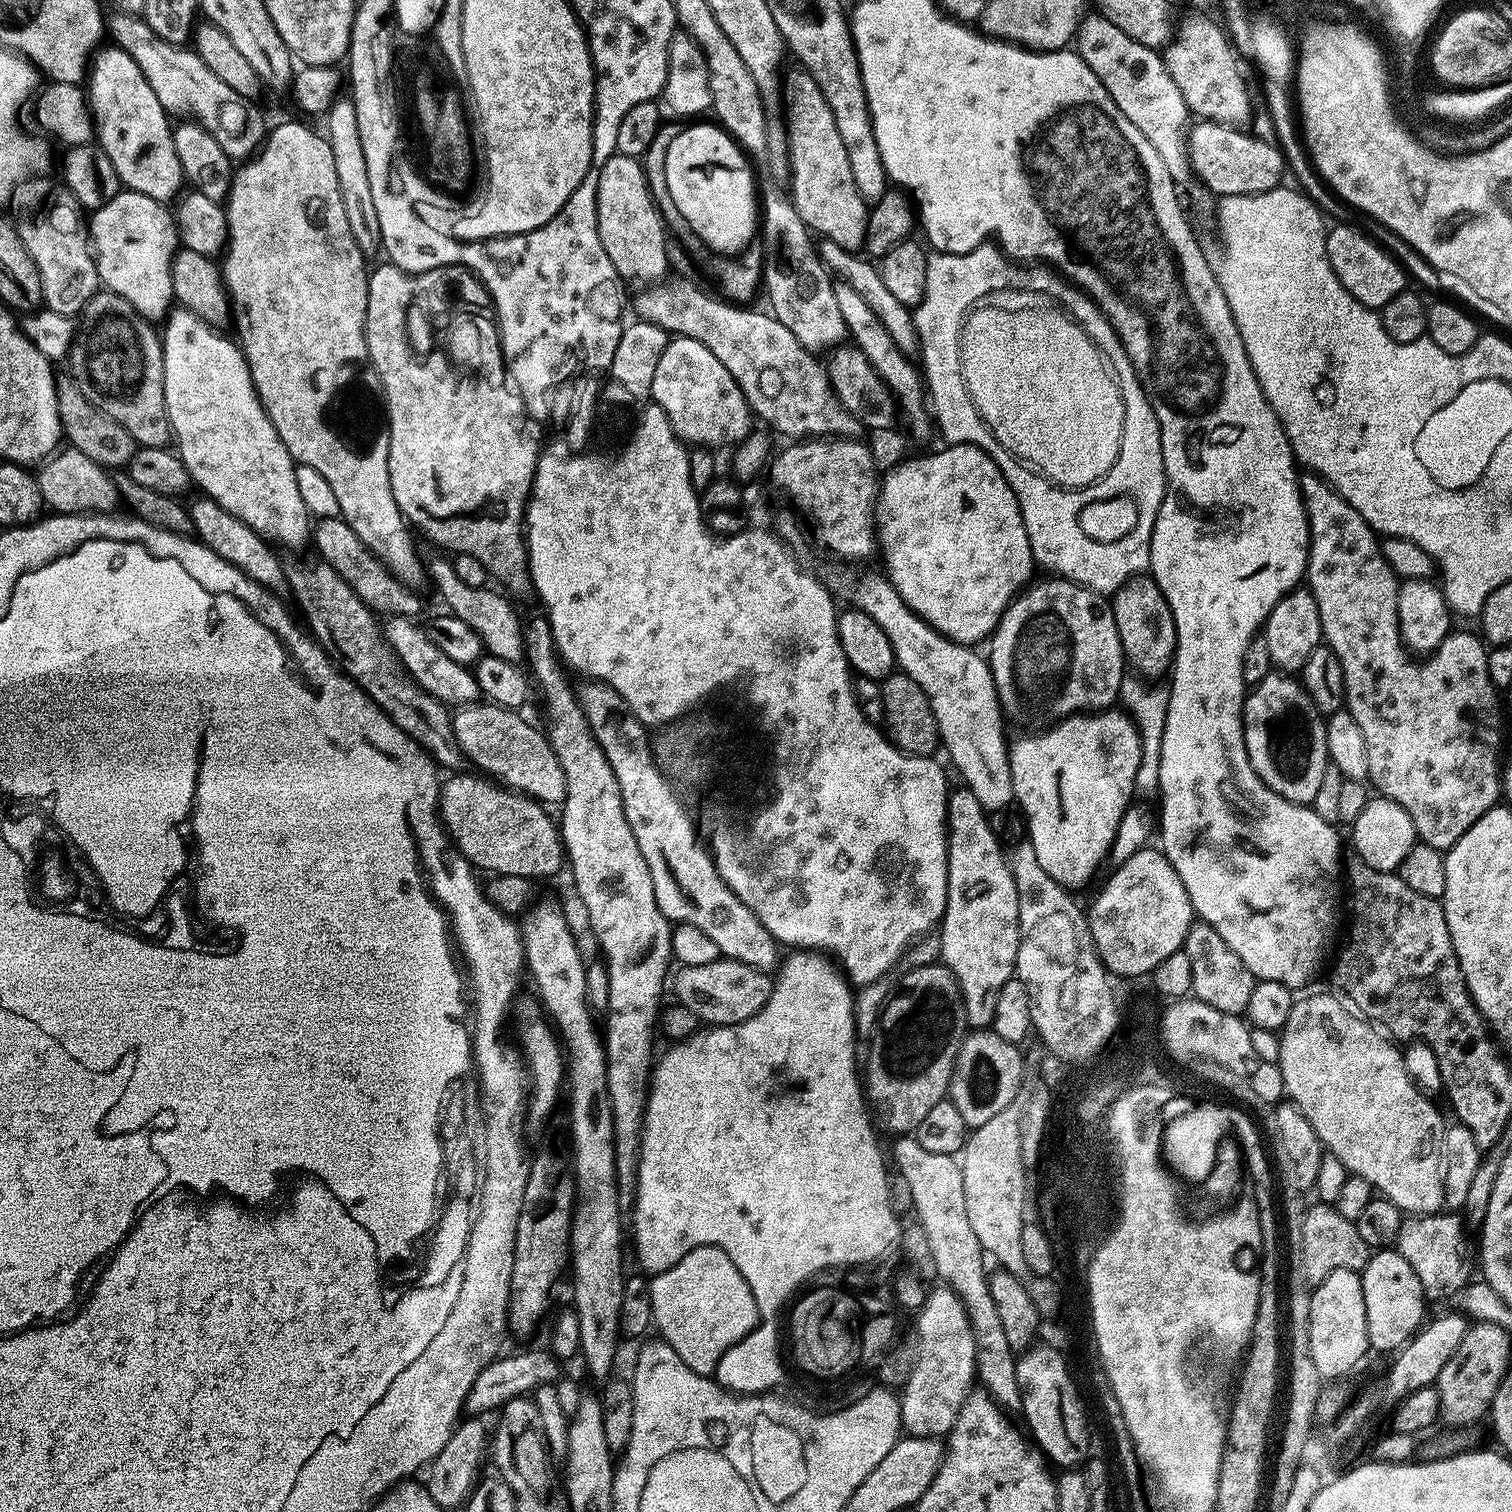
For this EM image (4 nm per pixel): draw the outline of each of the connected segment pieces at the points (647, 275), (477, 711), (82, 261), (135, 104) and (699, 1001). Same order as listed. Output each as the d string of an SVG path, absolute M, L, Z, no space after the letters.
M612 154L600 168L596 181L596 213L598 232L610 262L625 281L652 282L663 277L668 268L668 240L664 237L664 217L656 208L648 188L644 165L637 157Z
M473 702L457 707L452 716L452 729L469 761L477 764L481 773L503 782L541 802L564 799L564 775L558 758L548 745L548 737L532 724L527 724L519 711L495 702Z
M29 178L17 184L15 192L12 193L11 203L16 204L17 210L24 213L18 218L15 217L14 223L16 232L39 273L41 301L54 313L66 313L72 316L79 313L84 302L97 291L100 284L91 248L90 232L86 227L85 217L84 220L80 217L82 209L72 191L64 187L63 183L51 184L44 179L48 178Z
M115 46L103 48L91 57L90 67L86 73L86 97L92 112L95 139L99 148L110 158L116 176L125 189L149 195L150 198L161 202L168 202L168 199L179 190L180 183L183 185L186 180L174 150L173 125L168 124L169 113L165 112L162 102L158 102L154 90L150 90L150 82L142 78L142 70L138 70L138 62L134 62L130 54Z
M717 958L707 960L704 964L685 964L679 969L681 972L676 976L676 992L679 999L690 1010L694 1010L697 1021L708 1026L717 1024L736 1024L739 1020L745 1020L755 1016L756 1011L768 1001L772 992L772 980L767 971L750 966L746 962L729 958Z

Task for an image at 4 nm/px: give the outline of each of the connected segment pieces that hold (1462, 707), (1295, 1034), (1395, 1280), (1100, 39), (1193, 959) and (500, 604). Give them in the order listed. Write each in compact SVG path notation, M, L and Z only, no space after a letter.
M1308 470L1300 476L1300 496L1304 499L1304 509L1308 515L1308 571L1306 573L1306 587L1314 594L1314 600L1318 602L1318 612L1322 618L1322 630L1324 631L1323 643L1338 654L1338 660L1342 662L1344 674L1344 699L1346 711L1358 722L1362 730L1362 736L1366 738L1366 750L1368 751L1368 777L1373 789L1387 800L1398 802L1410 814L1416 826L1419 839L1425 844L1441 850L1447 850L1486 814L1486 810L1497 807L1502 796L1502 757L1500 758L1500 696L1501 693L1492 684L1490 670L1488 669L1489 649L1485 641L1475 632L1459 632L1453 630L1448 633L1442 643L1436 647L1434 654L1427 657L1425 664L1419 664L1419 659L1414 658L1404 646L1404 639L1400 636L1398 626L1398 590L1400 580L1396 572L1387 564L1383 556L1381 541L1377 533L1373 532L1370 525L1342 498L1342 494L1336 491L1322 476Z
M1316 992L1313 996L1304 996L1293 1003L1284 1027L1279 1033L1280 1058L1278 1067L1284 1079L1284 1091L1294 1101L1300 1112L1314 1126L1314 1134L1320 1139L1321 1145L1331 1155L1337 1156L1345 1168L1354 1176L1366 1178L1373 1189L1383 1199L1392 1200L1404 1214L1431 1214L1444 1208L1444 1130L1446 1120L1440 1117L1440 1112L1431 1104L1429 1097L1417 1088L1404 1065L1404 1056L1395 1048L1397 1045L1377 1025L1367 1021L1355 1011L1339 995L1328 992Z
M1376 1250L1369 1255L1362 1271L1360 1272L1360 1289L1366 1302L1366 1322L1368 1323L1369 1345L1381 1344L1384 1348L1399 1349L1408 1343L1414 1335L1414 1330L1419 1329L1425 1321L1424 1296L1426 1290L1410 1262L1402 1258L1402 1254L1395 1250Z
M1085 15L1074 29L1074 51L1090 66L1090 70L1098 76L1098 82L1106 86L1110 98L1114 98L1114 106L1142 130L1142 138L1158 150L1158 158L1166 162L1166 170L1170 170L1170 178L1177 185L1184 186L1193 179L1192 164L1188 160L1188 138L1186 129L1190 124L1190 113L1182 92L1178 90L1170 72L1166 70L1161 53L1142 42L1134 42L1130 34L1122 34L1114 22L1105 16Z
M1203 922L1193 923L1184 939L1183 952L1190 954L1190 974L1192 975L1191 995L1198 1000L1205 1000L1223 1012L1243 1013L1250 1002L1254 977L1252 971L1226 946L1222 934L1214 926Z
M436 556L431 560L436 564L436 577L430 582L446 602L445 607L477 632L483 647L489 653L506 661L519 663L524 654L523 625L511 604L502 595L490 590L491 587L472 587L470 584L465 584L457 576L449 559Z

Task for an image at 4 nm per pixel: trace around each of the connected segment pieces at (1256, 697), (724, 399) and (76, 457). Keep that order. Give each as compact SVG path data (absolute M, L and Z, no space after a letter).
M1270 674L1260 681L1244 698L1244 741L1254 770L1282 798L1295 804L1311 805L1318 786L1329 766L1328 725L1325 713L1312 700L1312 695L1304 689L1299 679L1288 674Z
M676 336L669 339L668 345L662 350L654 366L650 396L666 414L666 418L670 418L670 426L676 431L677 436L692 446L715 446L714 444L722 443L727 436L735 434L736 424L742 423L744 412L749 411L738 382L730 378L730 370L726 370L726 366L722 366L722 362L718 362L718 358L714 358L714 354L710 354L705 345L692 336Z
M63 448L45 457L39 465L40 470L37 469L36 477L43 503L58 514L108 514L115 511L116 504L119 505L120 502L115 479L77 448Z

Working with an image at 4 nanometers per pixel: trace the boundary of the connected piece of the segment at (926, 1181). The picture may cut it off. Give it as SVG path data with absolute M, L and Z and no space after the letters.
M904 1134L890 1152L890 1160L896 1163L908 1192L912 1195L915 1218L924 1228L926 1239L933 1254L935 1275L941 1276L943 1283L953 1288L964 1304L972 1323L972 1333L976 1343L976 1374L983 1391L991 1396L994 1403L1009 1413L1021 1411L1020 1387L1016 1373L1017 1353L1006 1342L1006 1330L1002 1330L1002 1318L998 1318L998 1306L988 1291L989 1273L984 1272L986 1253L980 1247L978 1234L970 1227L966 1218L966 1190L962 1186L962 1170L959 1159L952 1154L938 1154L926 1150L915 1135Z

